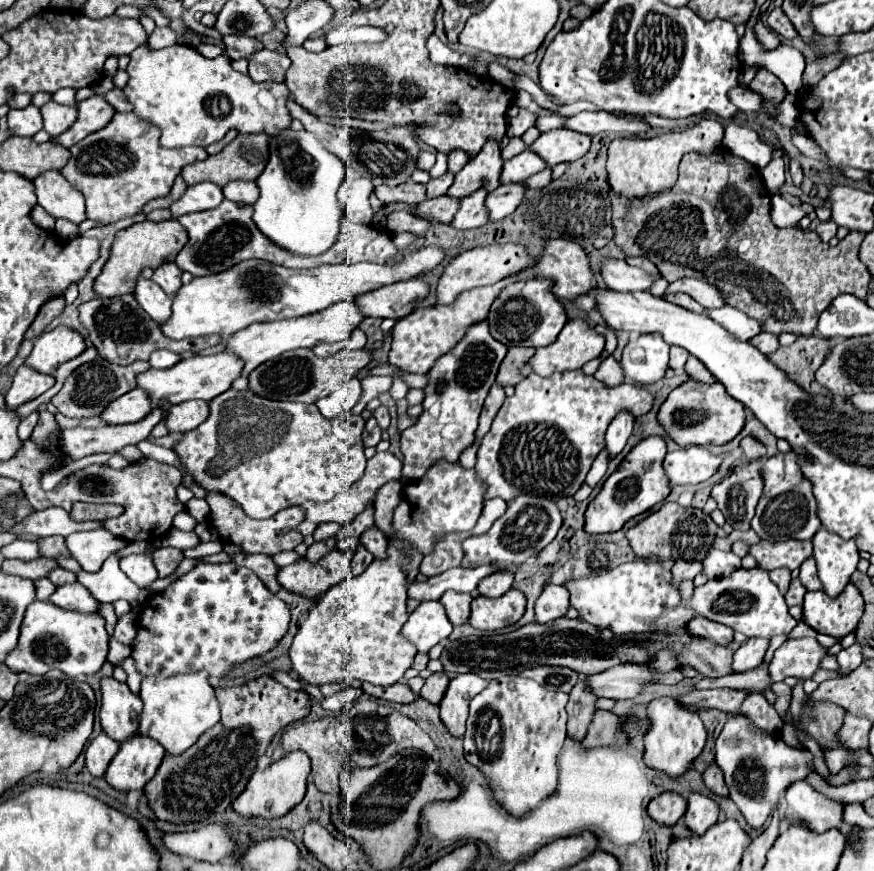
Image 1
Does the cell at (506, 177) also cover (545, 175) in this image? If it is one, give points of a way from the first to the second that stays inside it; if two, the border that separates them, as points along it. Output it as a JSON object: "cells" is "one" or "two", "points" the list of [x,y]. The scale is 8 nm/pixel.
{"cells":"two","points":[[521,183],[523,180],[529,179],[531,176],[537,174],[538,172],[545,170],[545,168],[548,167],[548,165]]}

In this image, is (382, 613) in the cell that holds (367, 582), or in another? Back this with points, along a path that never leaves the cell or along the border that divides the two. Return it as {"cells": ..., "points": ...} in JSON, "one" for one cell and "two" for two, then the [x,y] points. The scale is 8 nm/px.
{"cells":"one","points":[[373,616]]}

